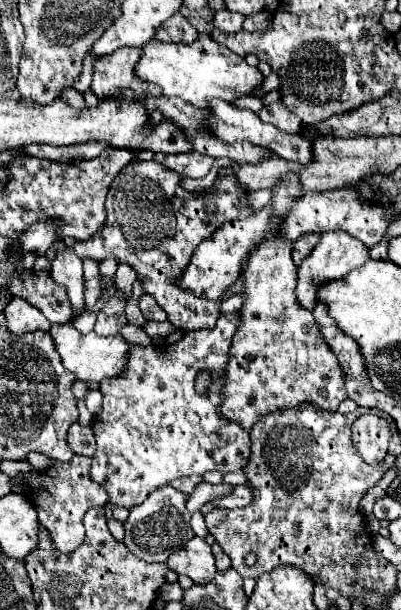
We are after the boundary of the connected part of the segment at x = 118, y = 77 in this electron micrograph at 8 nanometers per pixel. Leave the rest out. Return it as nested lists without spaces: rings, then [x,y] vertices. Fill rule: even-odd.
[[[125,47],[115,51],[115,55],[105,55],[103,59],[97,59],[93,63],[93,81],[91,81],[91,93],[97,99],[103,99],[107,95],[121,93],[123,89],[131,89],[135,99],[141,101],[143,97],[151,95],[151,85],[143,83],[141,79],[135,79],[133,67],[139,61],[139,49]]]

